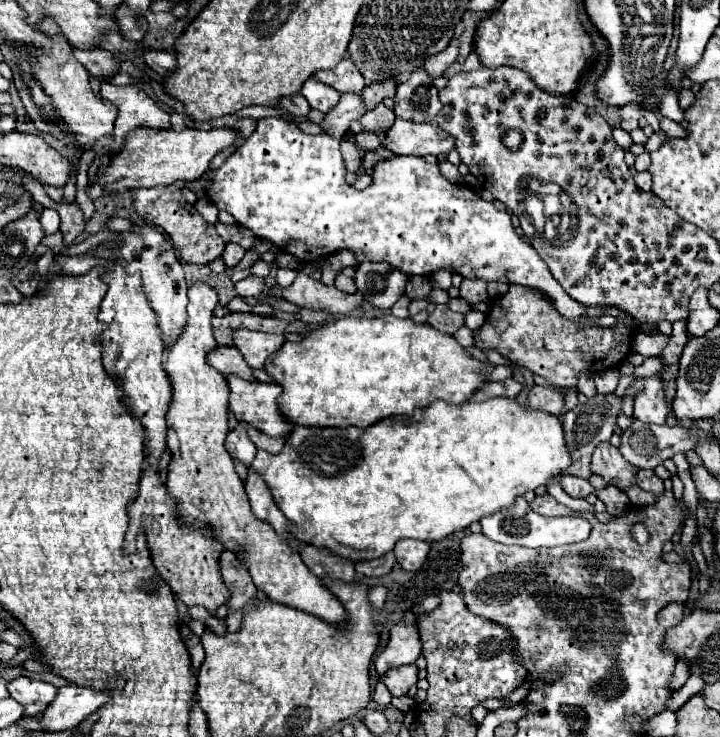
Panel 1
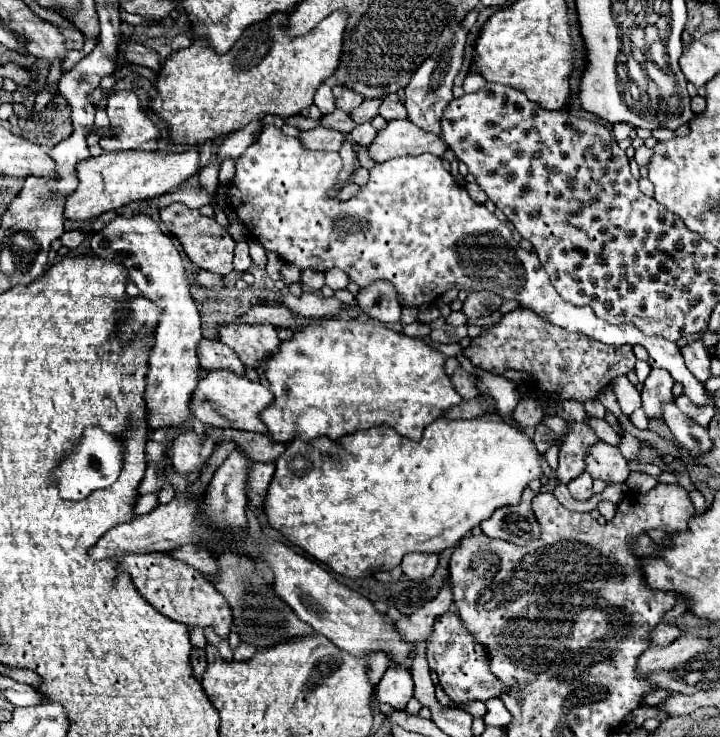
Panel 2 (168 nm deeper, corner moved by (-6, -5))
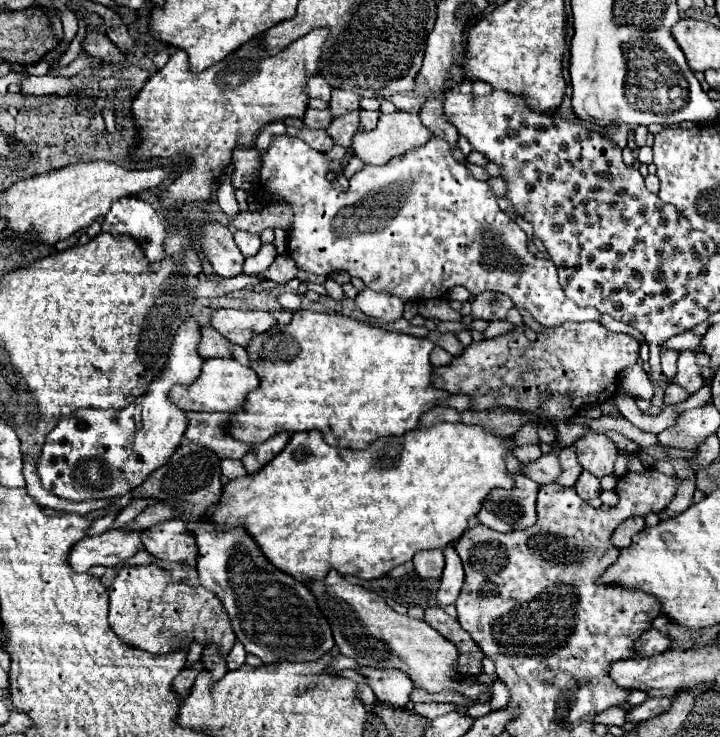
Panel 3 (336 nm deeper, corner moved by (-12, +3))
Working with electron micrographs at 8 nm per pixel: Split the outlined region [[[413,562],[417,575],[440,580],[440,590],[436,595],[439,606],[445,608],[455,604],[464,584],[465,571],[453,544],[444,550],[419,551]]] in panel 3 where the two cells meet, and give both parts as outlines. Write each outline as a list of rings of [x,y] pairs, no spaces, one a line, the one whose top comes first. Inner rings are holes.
[[[449,544],[444,548],[443,555],[445,567],[440,578],[440,590],[438,590],[436,597],[439,606],[445,608],[457,601],[464,584],[465,571],[462,560],[453,544]]]
[[[440,549],[419,551],[413,557],[413,562],[414,571],[422,578],[440,580],[442,572],[444,572],[445,558],[443,550]]]

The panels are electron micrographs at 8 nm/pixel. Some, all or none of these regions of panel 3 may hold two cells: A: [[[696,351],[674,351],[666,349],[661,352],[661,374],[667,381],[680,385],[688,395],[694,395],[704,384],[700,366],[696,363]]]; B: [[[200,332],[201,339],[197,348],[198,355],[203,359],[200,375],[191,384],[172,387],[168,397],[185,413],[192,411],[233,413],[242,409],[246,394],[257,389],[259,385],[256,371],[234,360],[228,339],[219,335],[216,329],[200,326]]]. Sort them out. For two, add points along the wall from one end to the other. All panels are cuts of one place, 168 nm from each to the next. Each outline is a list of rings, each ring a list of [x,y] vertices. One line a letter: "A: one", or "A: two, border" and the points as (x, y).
A: two, border (680, 352), (676, 362), (675, 375), (671, 380)
B: two, border (232, 358), (218, 355), (203, 360)

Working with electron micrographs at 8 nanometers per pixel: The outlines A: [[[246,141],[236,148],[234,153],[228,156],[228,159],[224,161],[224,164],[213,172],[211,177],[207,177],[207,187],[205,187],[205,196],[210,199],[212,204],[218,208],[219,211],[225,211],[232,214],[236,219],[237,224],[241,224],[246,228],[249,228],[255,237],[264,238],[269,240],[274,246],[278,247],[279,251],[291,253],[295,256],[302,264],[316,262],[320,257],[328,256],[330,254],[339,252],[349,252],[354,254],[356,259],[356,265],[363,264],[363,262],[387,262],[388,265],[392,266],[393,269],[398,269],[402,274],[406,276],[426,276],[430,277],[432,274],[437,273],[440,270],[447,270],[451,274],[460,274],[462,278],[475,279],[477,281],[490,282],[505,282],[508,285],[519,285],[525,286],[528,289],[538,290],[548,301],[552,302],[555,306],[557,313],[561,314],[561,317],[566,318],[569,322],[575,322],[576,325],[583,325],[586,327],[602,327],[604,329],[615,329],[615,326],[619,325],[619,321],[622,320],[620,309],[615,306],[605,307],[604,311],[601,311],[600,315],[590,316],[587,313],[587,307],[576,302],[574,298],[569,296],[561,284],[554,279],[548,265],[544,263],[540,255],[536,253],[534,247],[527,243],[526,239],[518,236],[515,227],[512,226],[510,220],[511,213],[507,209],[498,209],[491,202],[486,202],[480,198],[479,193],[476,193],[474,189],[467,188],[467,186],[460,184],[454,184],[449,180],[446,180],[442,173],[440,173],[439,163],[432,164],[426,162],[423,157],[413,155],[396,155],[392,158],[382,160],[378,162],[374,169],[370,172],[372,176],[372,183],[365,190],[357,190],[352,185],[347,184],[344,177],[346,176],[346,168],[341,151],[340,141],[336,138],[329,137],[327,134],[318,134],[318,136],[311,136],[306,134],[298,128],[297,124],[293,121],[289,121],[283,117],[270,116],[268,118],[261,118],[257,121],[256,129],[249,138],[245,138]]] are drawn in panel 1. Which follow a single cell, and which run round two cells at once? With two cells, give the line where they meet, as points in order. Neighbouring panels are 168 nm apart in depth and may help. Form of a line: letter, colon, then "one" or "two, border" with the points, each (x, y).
A: one

